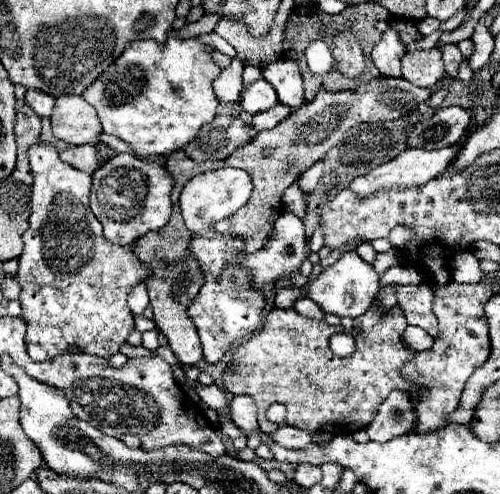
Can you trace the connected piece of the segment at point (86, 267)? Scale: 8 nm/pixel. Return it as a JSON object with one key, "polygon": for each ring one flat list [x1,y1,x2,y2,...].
{"polygon":[[38,140,28,150,30,170,34,176,32,184,32,200,30,200,30,228,24,232,24,250,20,256,20,266,16,280,22,288,20,304,22,318,28,324,26,344,28,354,36,362,46,362,68,354,72,348,78,352,94,354,100,358,114,356,126,338,136,330,134,314,128,308,128,294,140,282,146,282,150,270,138,260,138,256,130,248,106,244,102,236,102,224,96,220,88,206,92,176,72,168,70,164,60,160,60,152,56,146]]}

